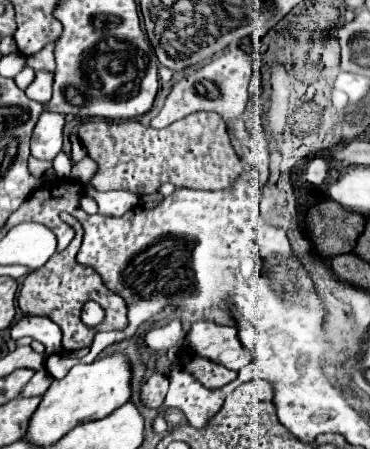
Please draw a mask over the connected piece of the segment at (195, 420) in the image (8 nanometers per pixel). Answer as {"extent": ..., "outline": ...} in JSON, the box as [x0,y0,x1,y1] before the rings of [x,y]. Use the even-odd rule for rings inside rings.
{"extent":[153,366,239,433],"outline":[[[180,366],[172,368],[170,390],[166,394],[162,410],[153,422],[153,430],[157,433],[168,430],[164,414],[170,408],[182,410],[186,414],[190,426],[202,428],[202,424],[206,424],[208,418],[212,418],[222,408],[228,394],[238,385],[239,381],[235,379],[230,384],[226,384],[224,388],[208,390],[196,378],[192,378],[188,372],[182,372]]]}

